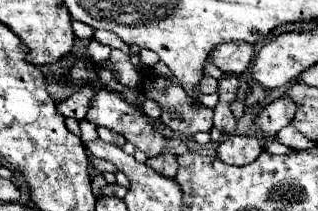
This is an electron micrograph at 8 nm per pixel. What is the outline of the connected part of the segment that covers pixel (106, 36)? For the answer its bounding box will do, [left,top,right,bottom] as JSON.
[94,30,130,54]

